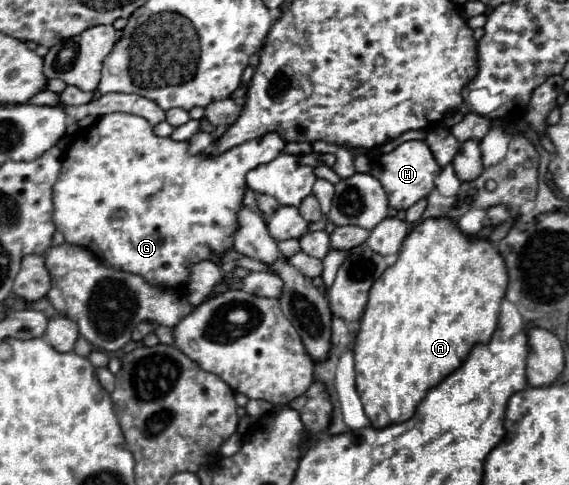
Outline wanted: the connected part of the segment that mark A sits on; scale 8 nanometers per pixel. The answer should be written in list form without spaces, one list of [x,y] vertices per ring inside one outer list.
[[[427,218],[427,220],[421,220],[419,224],[415,224],[415,228],[407,234],[407,238],[401,244],[401,252],[399,252],[397,262],[393,266],[389,266],[381,274],[381,278],[377,278],[375,284],[371,286],[371,290],[369,290],[369,302],[367,302],[367,308],[365,308],[363,318],[361,318],[361,326],[359,326],[355,344],[353,344],[355,372],[357,372],[357,392],[359,392],[359,398],[363,402],[365,414],[369,416],[373,428],[385,428],[389,424],[397,424],[401,420],[403,422],[409,420],[415,414],[417,404],[427,396],[427,392],[431,388],[435,388],[441,380],[445,380],[453,370],[457,370],[463,364],[463,360],[469,356],[469,352],[471,352],[473,346],[487,344],[491,340],[493,332],[497,330],[499,304],[501,304],[501,300],[505,296],[505,290],[507,290],[507,268],[505,268],[505,260],[503,260],[503,256],[499,254],[499,250],[489,240],[481,240],[477,236],[463,234],[459,230],[457,222],[451,220],[451,218]]]

